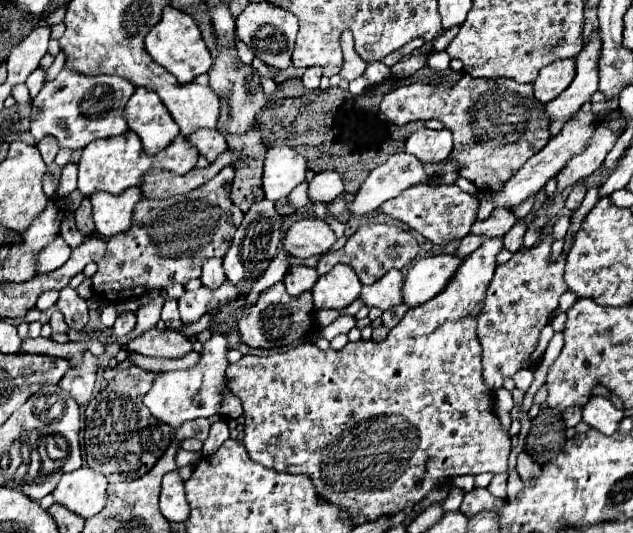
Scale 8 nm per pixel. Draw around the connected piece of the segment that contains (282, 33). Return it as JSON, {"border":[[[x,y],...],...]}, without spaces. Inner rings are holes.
{"border":[[[250,2],[244,12],[236,18],[236,36],[240,42],[250,46],[254,54],[274,68],[288,68],[292,62],[292,48],[298,34],[298,18],[270,2]]]}

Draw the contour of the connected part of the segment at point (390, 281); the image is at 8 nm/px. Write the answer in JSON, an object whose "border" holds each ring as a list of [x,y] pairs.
{"border":[[[390,270],[382,276],[380,282],[374,282],[370,286],[364,284],[358,300],[364,302],[370,308],[378,306],[382,310],[388,310],[392,306],[402,304],[400,286],[402,286],[402,272],[400,270]]]}

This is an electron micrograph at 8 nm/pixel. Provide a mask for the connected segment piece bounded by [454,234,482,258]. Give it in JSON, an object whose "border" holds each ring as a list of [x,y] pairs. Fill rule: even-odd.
{"border":[[[466,236],[466,238],[462,238],[460,240],[460,246],[456,248],[456,252],[454,252],[454,256],[458,256],[458,258],[466,258],[470,252],[474,252],[478,246],[482,244],[482,238],[480,236]]]}

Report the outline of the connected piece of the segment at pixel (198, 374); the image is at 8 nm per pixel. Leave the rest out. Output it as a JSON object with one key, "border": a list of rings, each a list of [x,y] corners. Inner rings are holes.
{"border":[[[212,334],[212,338],[204,344],[202,360],[198,366],[190,370],[178,370],[178,372],[166,372],[156,378],[150,392],[144,396],[144,406],[150,408],[154,418],[166,422],[168,426],[180,428],[184,422],[194,418],[210,418],[212,414],[218,414],[218,406],[222,400],[222,390],[226,388],[224,370],[228,366],[226,360],[226,336]]]}

